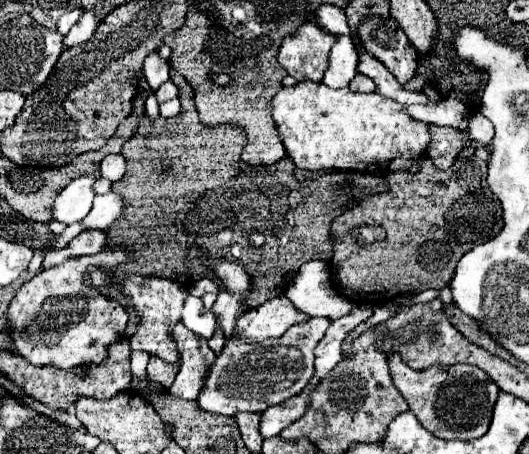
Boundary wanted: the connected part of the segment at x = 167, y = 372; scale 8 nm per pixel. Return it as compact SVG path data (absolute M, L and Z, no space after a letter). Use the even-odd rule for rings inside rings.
M150 357L148 361L148 379L164 385L164 387L170 387L172 381L176 379L176 373L178 373L178 363L170 363L170 361L164 361L160 357Z

